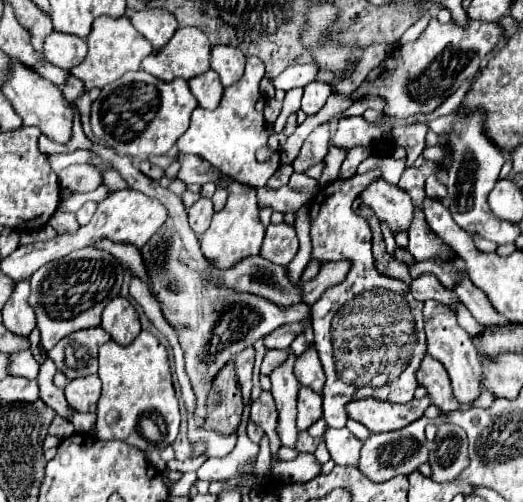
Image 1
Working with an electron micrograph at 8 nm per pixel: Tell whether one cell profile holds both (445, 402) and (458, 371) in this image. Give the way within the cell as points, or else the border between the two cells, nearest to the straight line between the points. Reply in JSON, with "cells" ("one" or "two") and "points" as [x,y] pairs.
{"cells":"two","points":[[428,355],[439,360],[447,369],[456,401],[460,404],[460,409]]}

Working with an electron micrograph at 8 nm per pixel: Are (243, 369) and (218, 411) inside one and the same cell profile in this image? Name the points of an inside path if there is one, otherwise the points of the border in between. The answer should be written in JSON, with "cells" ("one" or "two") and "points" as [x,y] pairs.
{"cells":"two","points":[[234,359],[236,376],[238,378],[238,383],[240,383],[244,407]]}

